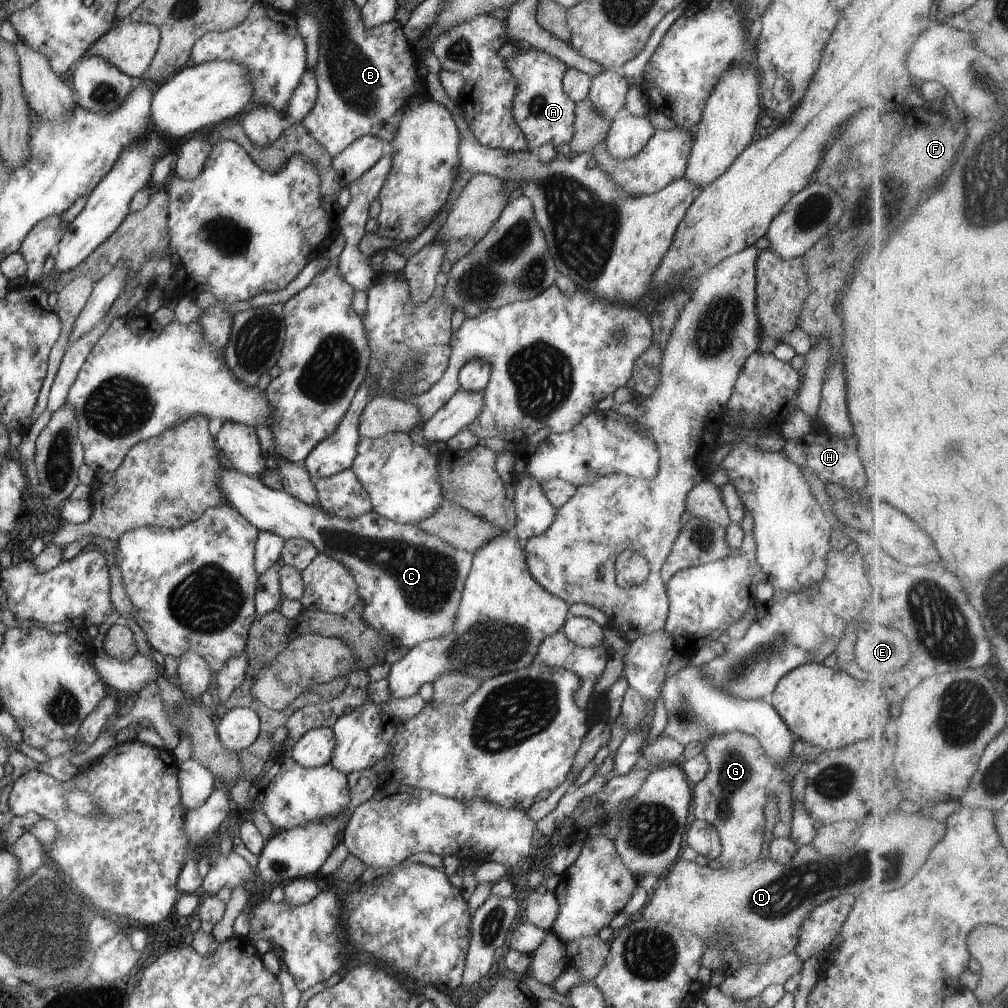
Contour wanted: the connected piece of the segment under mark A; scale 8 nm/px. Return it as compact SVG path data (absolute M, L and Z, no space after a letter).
M526 49L505 60L506 68L516 81L516 92L512 101L513 117L521 128L530 150L537 150L542 144L552 142L556 148L560 144L569 144L574 132L575 103L563 89L563 78L567 69L559 58L538 49Z

